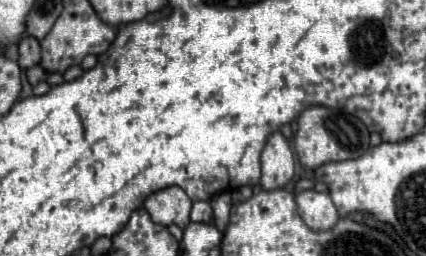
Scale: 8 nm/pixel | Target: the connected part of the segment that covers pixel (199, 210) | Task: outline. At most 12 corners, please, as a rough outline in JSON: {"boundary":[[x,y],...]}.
{"boundary":[[194,202],[192,222],[210,224],[212,208],[208,202]]}

